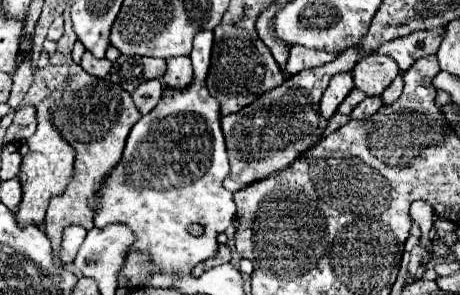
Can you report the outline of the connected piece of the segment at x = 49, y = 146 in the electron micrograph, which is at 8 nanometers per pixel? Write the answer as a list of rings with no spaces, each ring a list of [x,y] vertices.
[[[56,89],[50,97],[46,97],[36,109],[38,109],[38,131],[28,139],[28,153],[22,159],[20,165],[20,185],[22,185],[22,201],[16,211],[16,221],[18,225],[42,225],[46,207],[52,197],[58,197],[64,193],[66,185],[72,179],[72,163],[74,163],[74,149],[56,133],[56,127],[50,123],[50,103],[52,99],[60,97],[62,89]]]

